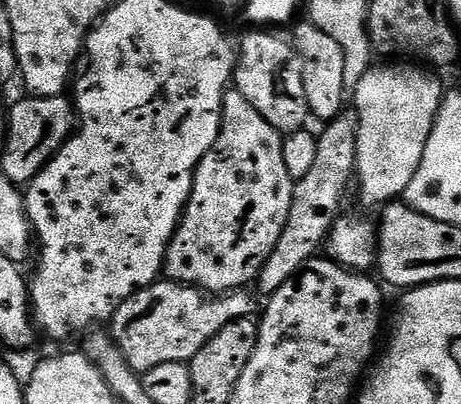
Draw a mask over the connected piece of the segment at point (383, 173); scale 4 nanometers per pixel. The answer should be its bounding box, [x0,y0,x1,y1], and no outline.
[353,62,445,206]

